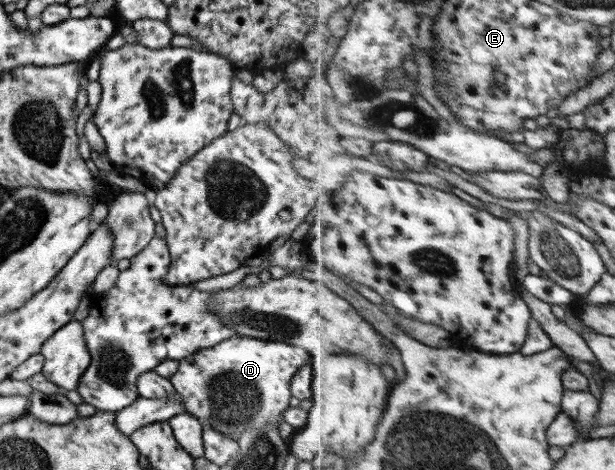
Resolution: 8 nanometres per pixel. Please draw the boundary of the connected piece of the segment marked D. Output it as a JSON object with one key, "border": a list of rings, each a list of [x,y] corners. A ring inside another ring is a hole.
{"border":[[[234,334],[213,346],[201,348],[180,359],[169,382],[178,394],[184,412],[194,416],[200,423],[210,424],[213,429],[218,429],[219,432],[226,433],[236,440],[248,422],[254,424],[255,428],[264,428],[266,424],[277,427],[283,411],[293,404],[293,397],[289,390],[291,377],[303,367],[303,364],[310,364],[310,354],[306,354],[290,343]]]}

